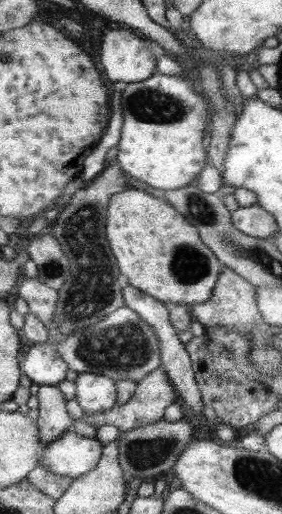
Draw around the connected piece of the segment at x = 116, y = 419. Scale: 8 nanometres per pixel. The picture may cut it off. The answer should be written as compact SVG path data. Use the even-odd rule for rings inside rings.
M160 366L149 372L142 380L137 383L136 390L132 398L122 406L114 406L102 414L85 413L85 420L88 424L98 428L101 424L116 426L118 430L128 431L140 426L154 424L161 421L164 416L164 410L175 402L177 398L176 390L168 378L166 371Z

